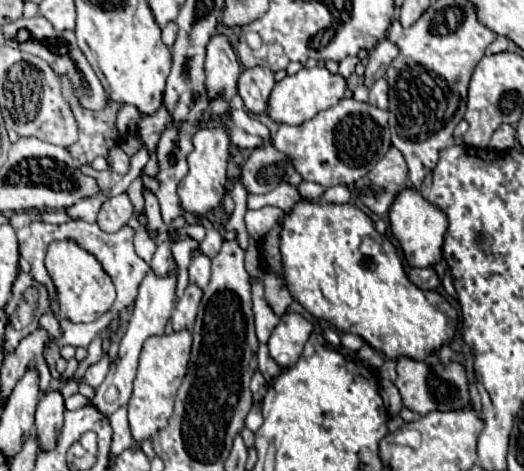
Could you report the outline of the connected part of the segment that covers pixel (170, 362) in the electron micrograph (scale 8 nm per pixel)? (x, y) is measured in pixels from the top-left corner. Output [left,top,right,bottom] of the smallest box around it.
[128,330,192,448]

